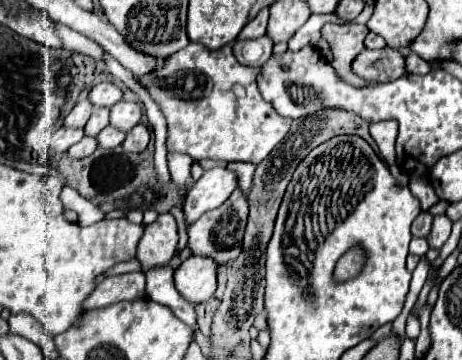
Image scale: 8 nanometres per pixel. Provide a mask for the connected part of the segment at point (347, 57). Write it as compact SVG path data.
M326 24L322 28L322 38L330 44L330 50L334 54L332 66L348 80L352 86L364 86L366 82L352 72L352 62L354 62L354 46L364 44L364 38L368 34L368 28L362 24Z

